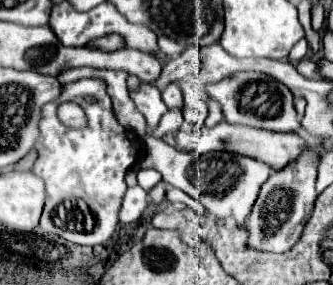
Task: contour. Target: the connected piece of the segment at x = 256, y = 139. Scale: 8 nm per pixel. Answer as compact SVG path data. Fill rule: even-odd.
M220 121L216 127L202 127L200 131L194 131L192 127L178 129L176 133L168 133L162 137L166 143L180 151L192 151L198 155L204 155L208 151L234 151L240 155L254 157L272 169L282 169L290 161L298 159L304 147L304 139L296 133L274 133L274 131L264 131L264 129L254 129L254 127L244 127L244 125L230 125L226 121Z

